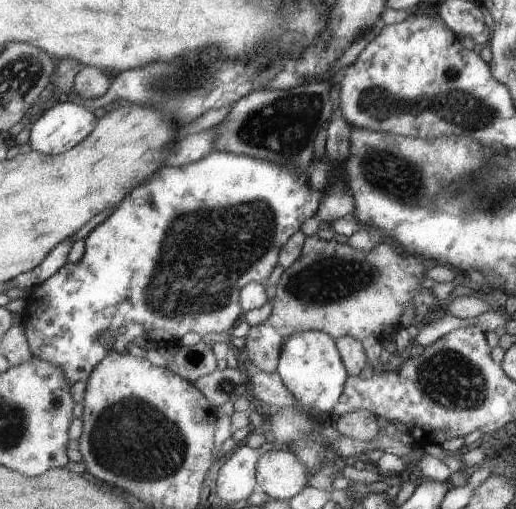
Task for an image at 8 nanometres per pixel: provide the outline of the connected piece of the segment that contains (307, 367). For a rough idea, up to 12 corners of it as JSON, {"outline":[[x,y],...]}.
{"outline":[[291,335],[277,373],[306,411],[330,412],[351,377],[337,341]]}

